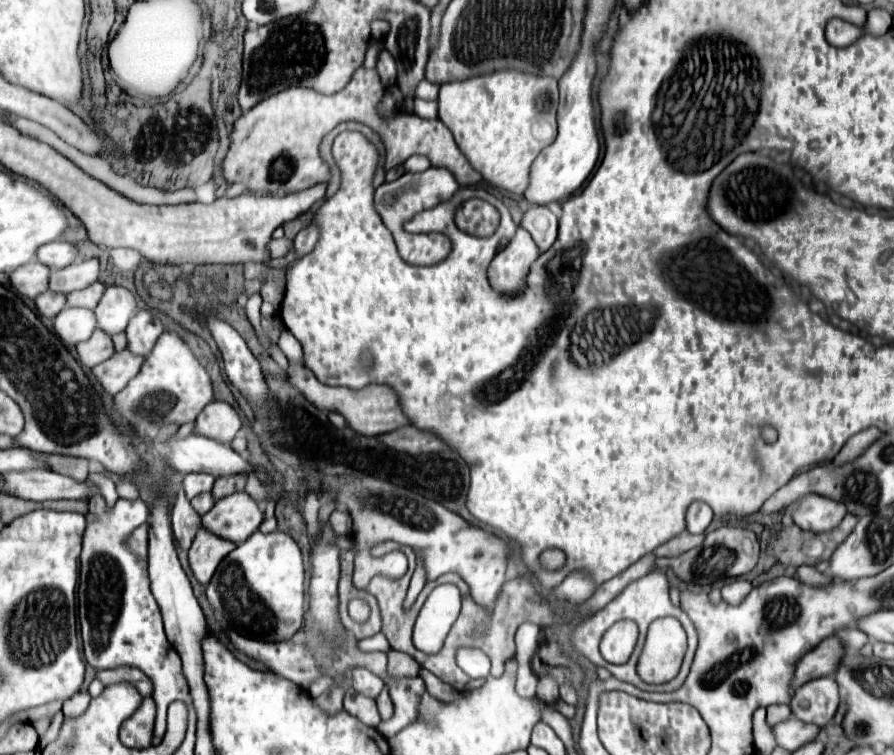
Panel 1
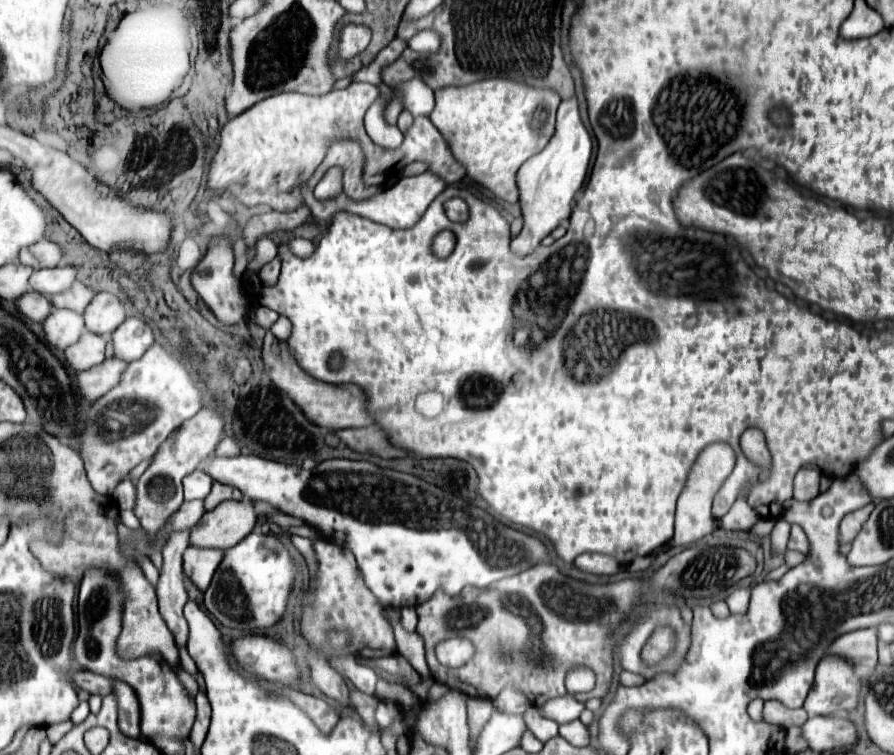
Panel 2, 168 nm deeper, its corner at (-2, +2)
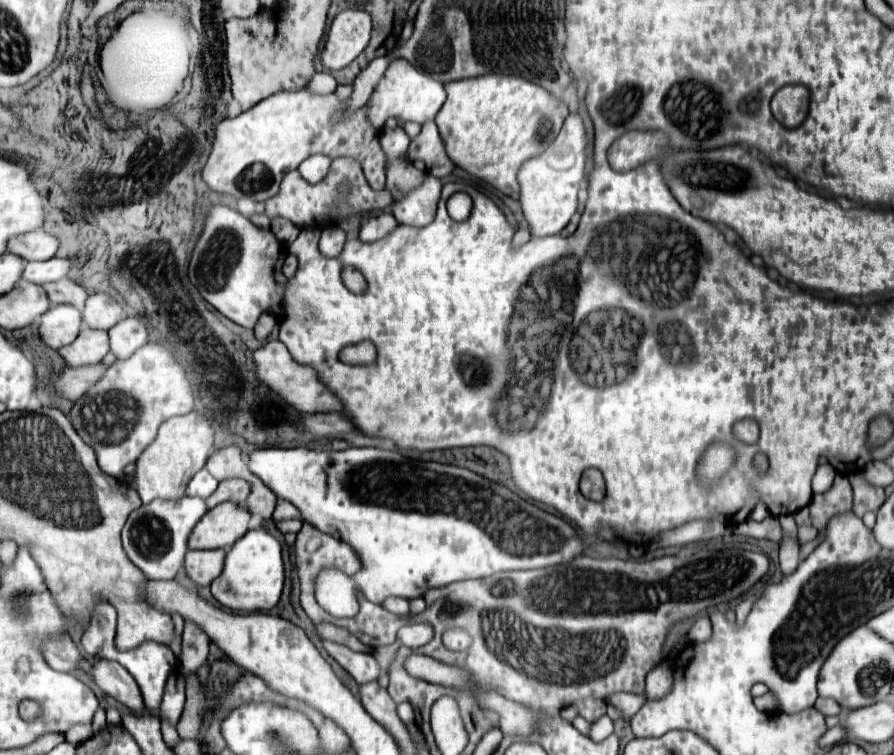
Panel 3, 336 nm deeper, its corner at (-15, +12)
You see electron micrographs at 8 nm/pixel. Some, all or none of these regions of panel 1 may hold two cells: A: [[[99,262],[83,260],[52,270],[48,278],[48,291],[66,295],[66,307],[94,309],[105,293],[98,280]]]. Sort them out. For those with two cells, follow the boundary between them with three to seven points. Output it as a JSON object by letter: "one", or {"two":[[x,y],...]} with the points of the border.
{"A":{"two":[[96,281],[89,283],[81,289],[65,294]]}}

